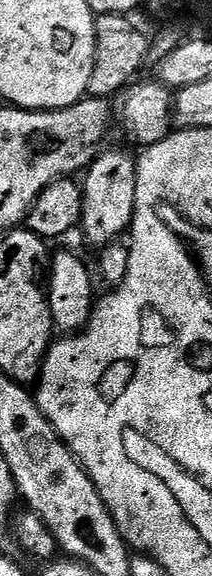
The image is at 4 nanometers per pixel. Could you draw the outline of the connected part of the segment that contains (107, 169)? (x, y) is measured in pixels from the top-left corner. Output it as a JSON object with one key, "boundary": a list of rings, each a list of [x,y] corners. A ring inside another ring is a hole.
{"boundary":[[[113,148],[96,157],[83,176],[81,197],[80,231],[85,231],[85,240],[96,250],[104,250],[118,243],[121,235],[130,231],[135,214],[135,194],[137,193],[138,157]]]}

